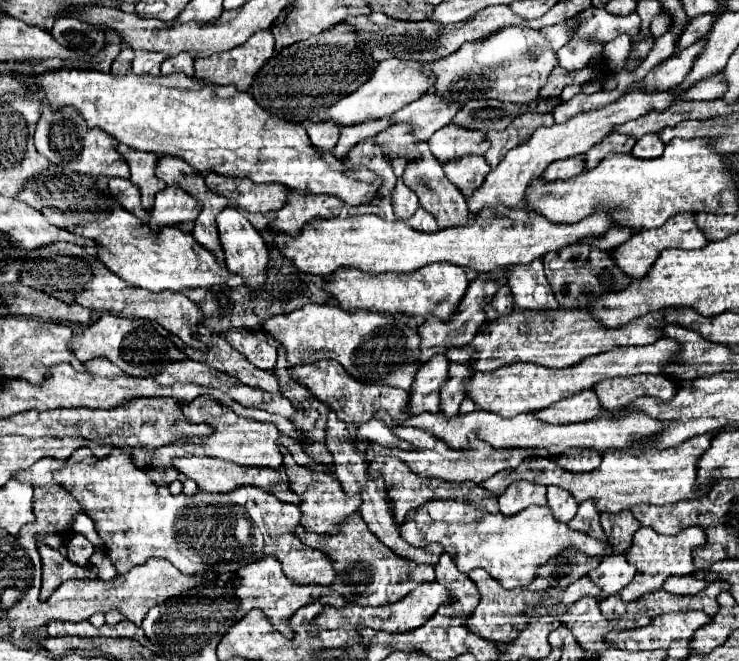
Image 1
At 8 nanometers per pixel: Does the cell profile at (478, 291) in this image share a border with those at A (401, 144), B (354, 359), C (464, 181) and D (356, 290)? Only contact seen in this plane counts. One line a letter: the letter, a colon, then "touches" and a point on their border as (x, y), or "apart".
A: apart
B: touches (419, 344)
C: apart
D: touches (452, 314)

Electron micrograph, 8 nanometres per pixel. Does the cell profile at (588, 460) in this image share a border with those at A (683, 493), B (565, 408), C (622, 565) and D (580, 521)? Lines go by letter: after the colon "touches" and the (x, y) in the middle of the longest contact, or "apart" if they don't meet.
A: touches (578, 472)
B: apart
C: apart
D: apart

